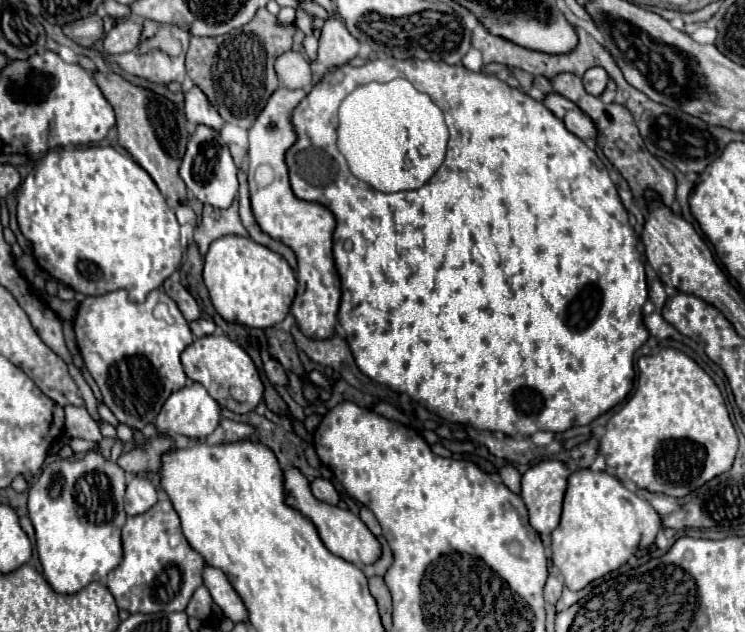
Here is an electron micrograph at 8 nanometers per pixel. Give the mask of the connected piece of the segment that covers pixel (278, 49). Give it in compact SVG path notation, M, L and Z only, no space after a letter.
M265 7L257 11L251 23L229 31L221 37L191 37L187 51L187 75L207 95L217 113L231 125L249 129L265 101L279 87L273 63L275 59L291 49L295 25L281 25L275 15Z

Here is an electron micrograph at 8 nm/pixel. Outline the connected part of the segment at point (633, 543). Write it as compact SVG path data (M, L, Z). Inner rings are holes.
M577 469L567 481L561 523L551 533L551 559L563 573L565 585L571 591L579 591L587 583L627 563L635 549L653 545L659 527L661 517L657 511L647 501L625 489L617 477L605 471L595 473L591 469Z

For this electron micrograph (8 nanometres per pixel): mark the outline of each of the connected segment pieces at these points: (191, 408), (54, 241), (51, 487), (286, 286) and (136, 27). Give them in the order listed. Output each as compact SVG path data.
M199 383L175 391L163 405L155 425L163 433L203 439L215 431L221 421L219 403Z
M57 147L57 149L51 149L39 163L36 163L34 170L21 183L16 198L16 218L19 229L21 229L23 237L31 243L31 251L33 251L33 257L37 259L39 267L43 267L57 281L69 285L73 291L79 291L83 295L105 295L109 291L125 289L129 293L131 301L141 303L141 301L145 301L149 291L157 289L181 263L183 251L181 251L181 243L179 243L179 223L175 219L173 209L169 207L167 199L161 195L161 191L157 189L157 185L149 177L149 173L145 169L141 169L141 165L133 161L133 157L121 155L113 147L83 147L83 149Z
M87 451L81 459L57 459L43 467L37 481L29 487L29 519L35 527L35 545L43 575L57 593L77 593L93 581L105 581L107 573L121 563L121 529L125 525L125 471L105 459L99 451Z
M227 235L211 243L204 257L203 281L223 319L255 329L267 329L281 323L289 313L297 289L293 269L279 253L249 237L237 235Z
M121 19L121 21L105 35L103 47L105 47L105 51L107 51L109 55L133 51L133 49L139 45L141 31L143 31L143 23L141 23L141 21Z

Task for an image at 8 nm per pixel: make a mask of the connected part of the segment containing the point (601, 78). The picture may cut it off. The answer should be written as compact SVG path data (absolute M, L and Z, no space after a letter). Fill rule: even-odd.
M593 67L593 69L585 71L585 75L583 75L585 91L595 95L595 97L599 97L603 93L607 81L609 81L609 75L607 75L607 71L603 67Z

